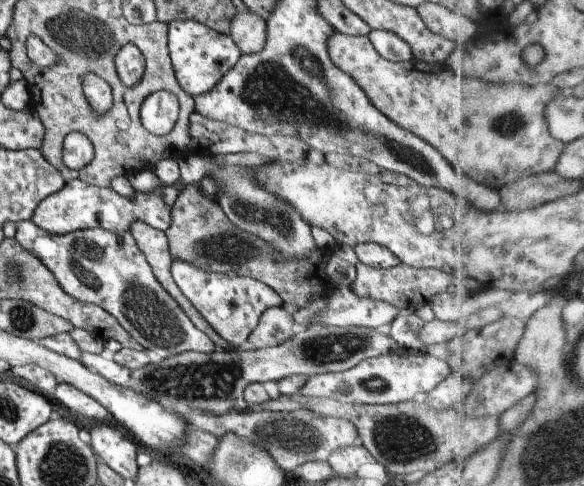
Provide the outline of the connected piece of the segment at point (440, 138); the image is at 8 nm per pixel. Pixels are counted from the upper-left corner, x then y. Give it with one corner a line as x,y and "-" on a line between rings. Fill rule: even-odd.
336,32
327,39
327,48
332,63
356,80
378,111
432,145
456,172
463,174
466,171
481,184
501,190
531,175
547,174
559,166
567,149
565,141
552,135
547,118
548,105
562,93
562,89
552,83
496,83
468,77
466,71
464,75
458,75
446,64
428,65
415,58
410,62
388,61
372,45
369,36
347,36

